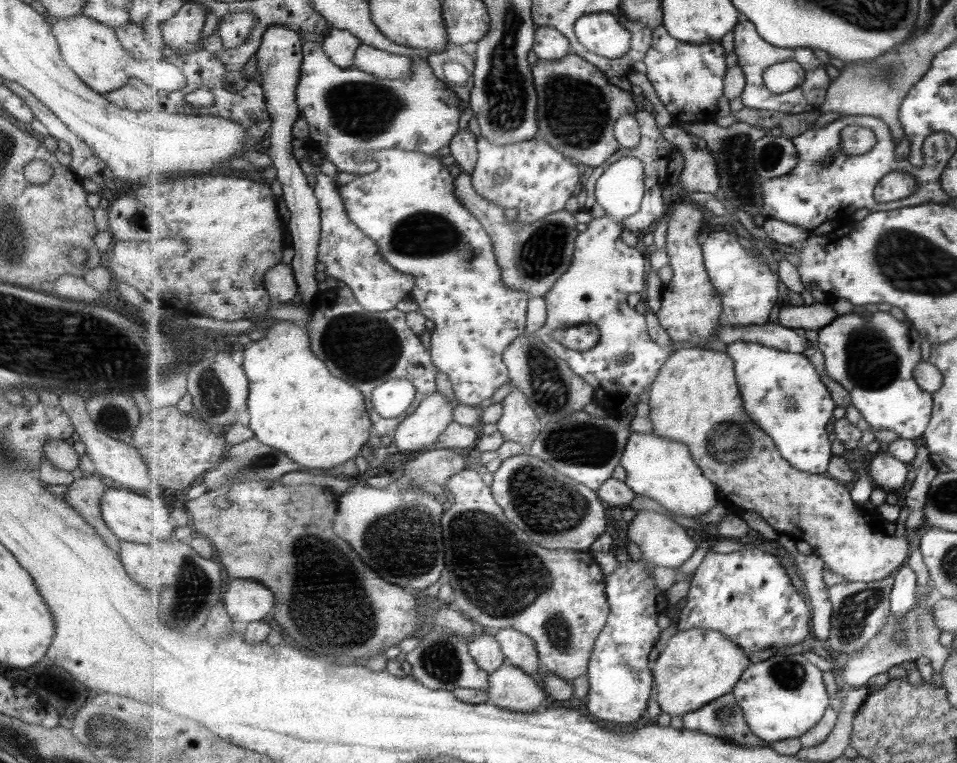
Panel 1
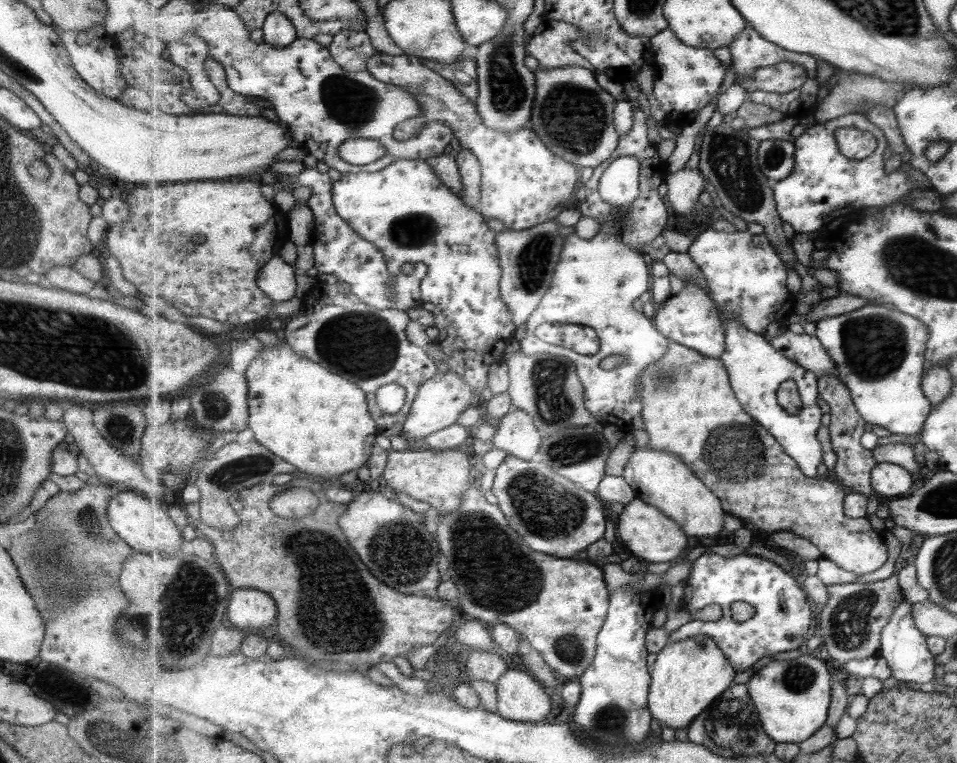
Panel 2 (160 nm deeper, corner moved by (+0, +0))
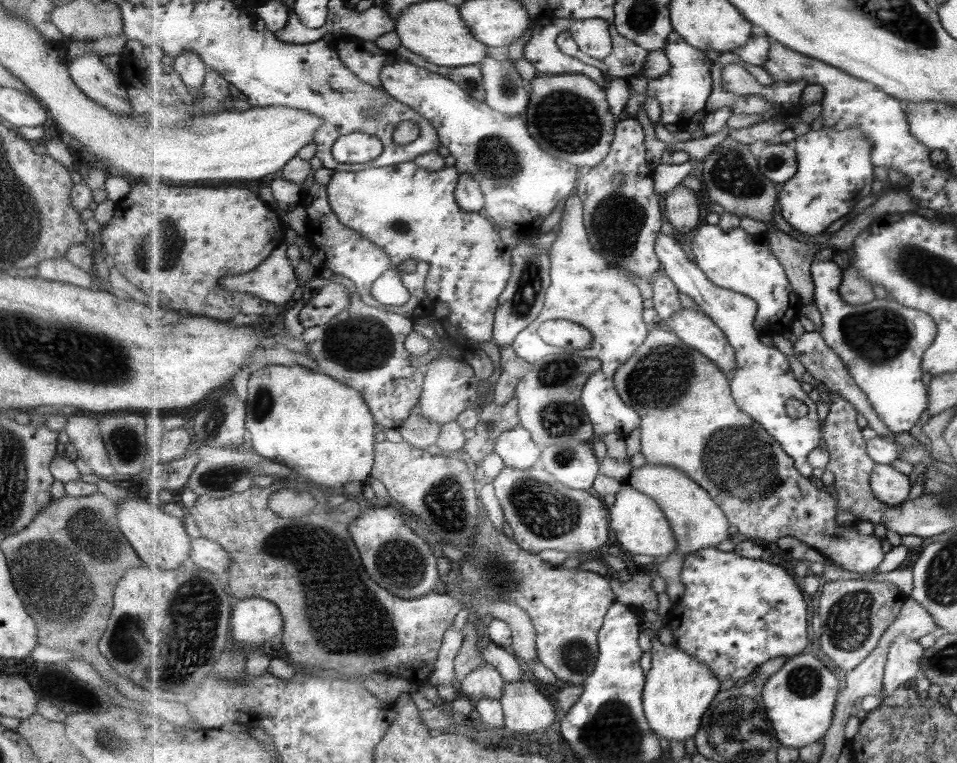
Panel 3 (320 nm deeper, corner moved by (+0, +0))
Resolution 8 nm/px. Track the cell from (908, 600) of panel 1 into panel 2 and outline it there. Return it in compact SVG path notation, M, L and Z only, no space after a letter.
M906 594L902 605L895 611L891 622L883 629L882 647L880 656L888 660L888 665L892 668L893 678L900 682L916 682L917 684L929 684L935 680L935 655L929 652L927 638L915 626L915 621L911 611L913 603L908 601Z

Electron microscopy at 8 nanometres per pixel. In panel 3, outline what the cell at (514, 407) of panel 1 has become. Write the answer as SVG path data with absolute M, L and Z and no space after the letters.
M522 425L501 435L496 446L496 453L503 458L506 466L519 470L533 468L542 450L531 437L531 432L523 429Z

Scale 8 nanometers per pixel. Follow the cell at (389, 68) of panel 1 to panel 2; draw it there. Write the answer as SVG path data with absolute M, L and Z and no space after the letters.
M381 51L368 62L368 70L385 84L396 84L421 102L423 120L442 120L452 128L462 148L471 148L482 166L482 197L475 208L487 218L501 220L506 229L527 230L555 220L579 188L580 171L576 164L557 156L531 125L515 132L489 128L475 101L469 100L448 78L435 72L418 56L391 56Z

